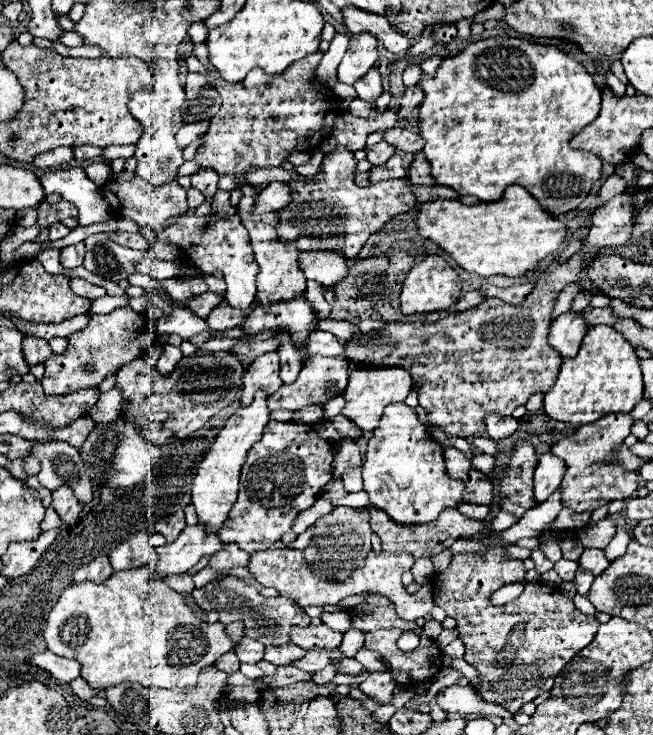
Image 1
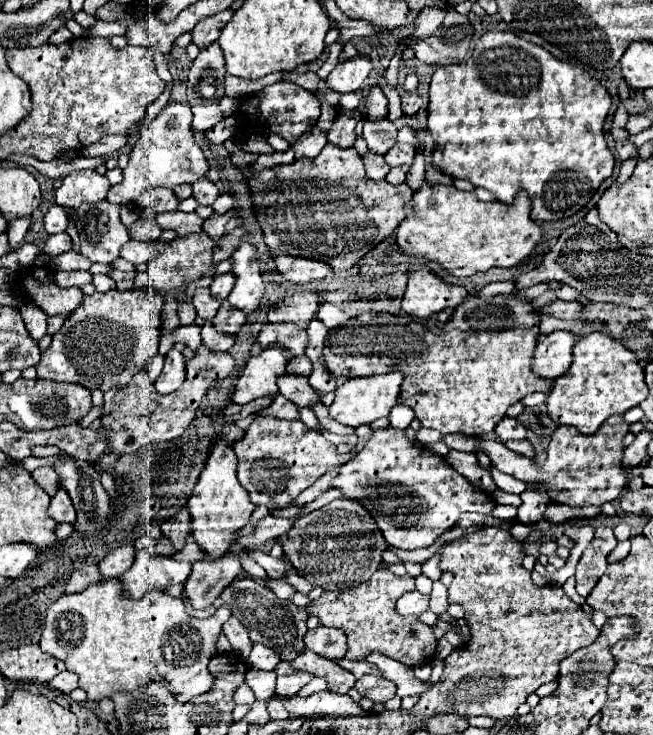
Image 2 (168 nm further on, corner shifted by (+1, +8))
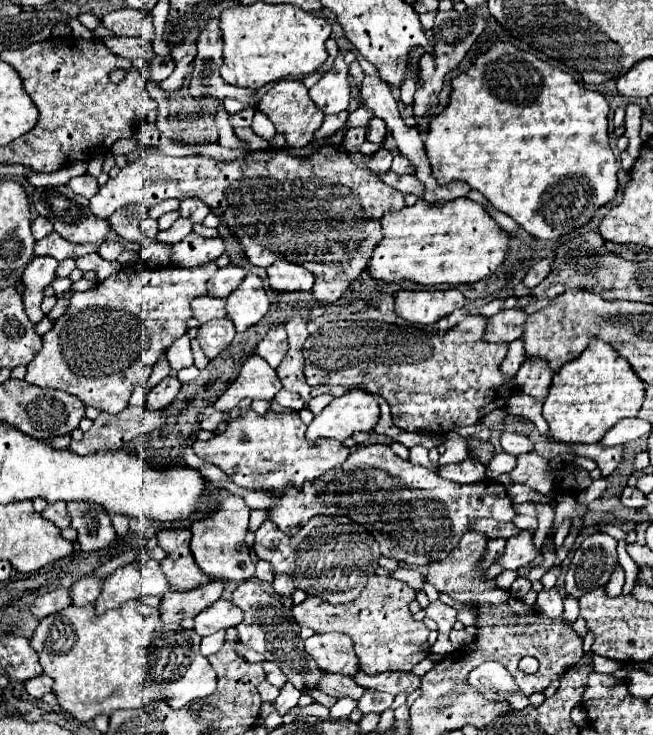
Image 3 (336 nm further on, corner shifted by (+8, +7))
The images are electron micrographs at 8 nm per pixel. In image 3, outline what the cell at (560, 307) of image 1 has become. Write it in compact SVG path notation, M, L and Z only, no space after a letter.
M515 339L513 343L509 343L509 353L507 353L507 357L503 359L501 373L503 373L507 379L513 379L515 373L519 371L519 365L523 363L523 359L525 359L523 341L521 341L521 339Z

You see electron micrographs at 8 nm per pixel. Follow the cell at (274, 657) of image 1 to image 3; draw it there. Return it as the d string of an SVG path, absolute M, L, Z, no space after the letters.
M323 673L323 681L319 687L323 693L333 695L333 697L351 697L355 701L361 699L365 693L363 687L359 687L351 677L345 675L333 675L333 673Z

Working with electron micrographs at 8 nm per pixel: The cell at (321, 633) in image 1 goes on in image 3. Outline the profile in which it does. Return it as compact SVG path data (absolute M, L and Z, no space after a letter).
M343 633L313 635L305 641L305 651L327 673L341 673L355 677L359 673L359 659L353 651L353 641Z

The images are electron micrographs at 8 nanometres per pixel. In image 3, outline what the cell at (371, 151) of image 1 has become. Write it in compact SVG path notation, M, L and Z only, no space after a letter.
M395 155L393 165L391 165L391 171L399 173L399 175L403 175L403 173L413 175L413 173L415 173L415 167L409 163L409 159L407 159L407 157L403 157L403 155Z

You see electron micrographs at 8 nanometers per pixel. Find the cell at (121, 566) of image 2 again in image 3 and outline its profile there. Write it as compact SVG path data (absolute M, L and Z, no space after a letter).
M83 577L79 579L77 583L71 585L71 601L73 605L89 605L93 603L97 597L99 597L99 591L101 591L101 579L95 579L95 577Z

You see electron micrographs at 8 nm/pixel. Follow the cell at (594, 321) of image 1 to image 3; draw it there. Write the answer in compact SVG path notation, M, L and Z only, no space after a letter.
M521 309L499 311L487 321L487 333L483 339L491 343L511 343L521 337L525 319L527 315Z

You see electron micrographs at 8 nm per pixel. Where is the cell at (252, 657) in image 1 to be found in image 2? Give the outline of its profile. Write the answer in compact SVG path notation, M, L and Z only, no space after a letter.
M254 644L248 660L260 670L274 670L274 666L280 662L280 656L266 644Z

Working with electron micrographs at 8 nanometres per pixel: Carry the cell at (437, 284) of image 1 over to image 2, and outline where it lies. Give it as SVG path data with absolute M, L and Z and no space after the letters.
M420 268L410 274L408 288L402 298L402 310L410 316L428 318L444 308L462 304L468 290L464 286L450 286L432 270Z

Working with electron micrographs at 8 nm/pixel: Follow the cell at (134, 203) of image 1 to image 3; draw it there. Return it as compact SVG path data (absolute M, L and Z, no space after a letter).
M249 273L239 289L227 299L227 311L239 333L247 331L251 325L257 325L269 311L269 299L263 281Z

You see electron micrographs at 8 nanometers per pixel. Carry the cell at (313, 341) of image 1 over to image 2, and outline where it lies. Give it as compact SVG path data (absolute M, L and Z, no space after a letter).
M266 324L258 336L262 346L282 344L294 356L302 356L308 346L308 332L294 328L294 324Z

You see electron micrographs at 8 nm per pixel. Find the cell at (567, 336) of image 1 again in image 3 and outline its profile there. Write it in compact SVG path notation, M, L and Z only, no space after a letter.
M531 359L521 365L521 369L515 377L515 383L517 383L519 391L531 395L535 401L543 401L549 393L551 379L553 379L553 373L547 367L547 361Z

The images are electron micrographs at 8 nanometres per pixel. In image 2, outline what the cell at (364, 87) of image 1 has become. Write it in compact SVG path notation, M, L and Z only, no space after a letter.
M378 84L370 86L368 98L366 98L366 114L368 118L386 118L388 114L388 100Z

